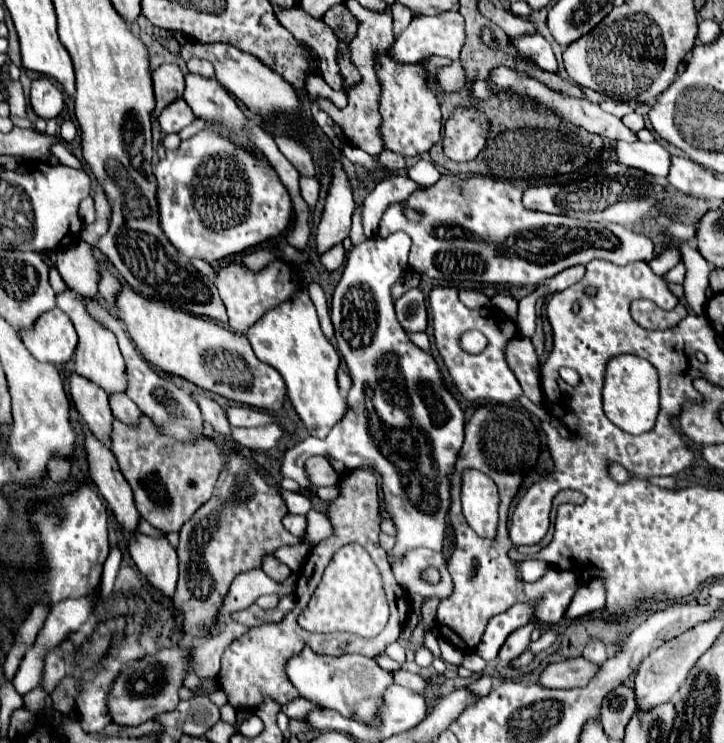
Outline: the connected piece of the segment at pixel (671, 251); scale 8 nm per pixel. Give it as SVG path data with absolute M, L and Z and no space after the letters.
M673 247L666 249L658 259L653 258L648 265L652 267L652 271L656 271L656 275L664 275L668 269L678 265L680 259L680 251Z

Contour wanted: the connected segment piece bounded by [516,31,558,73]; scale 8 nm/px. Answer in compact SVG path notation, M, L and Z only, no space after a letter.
M526 33L526 35L520 35L516 39L516 51L520 55L526 55L536 67L544 69L544 71L550 71L550 73L556 73L558 65L556 65L556 57L552 53L552 47L550 43L538 33Z

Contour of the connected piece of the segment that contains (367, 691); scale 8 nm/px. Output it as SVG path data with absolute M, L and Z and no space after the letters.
M304 649L300 655L288 661L286 673L304 699L316 701L326 709L334 709L344 717L356 719L364 725L372 725L372 727L382 725L380 715L384 705L384 693L388 687L394 685L394 675L382 669L374 659L360 655L324 657L324 655L316 655L310 649Z

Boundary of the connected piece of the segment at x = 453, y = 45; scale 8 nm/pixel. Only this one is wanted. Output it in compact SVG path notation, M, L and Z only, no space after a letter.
M446 11L434 17L412 17L410 25L406 31L398 37L396 49L392 49L392 57L398 63L414 63L420 59L426 59L430 55L440 55L440 57L450 57L458 59L462 47L466 43L466 29L464 29L464 17L458 11Z

